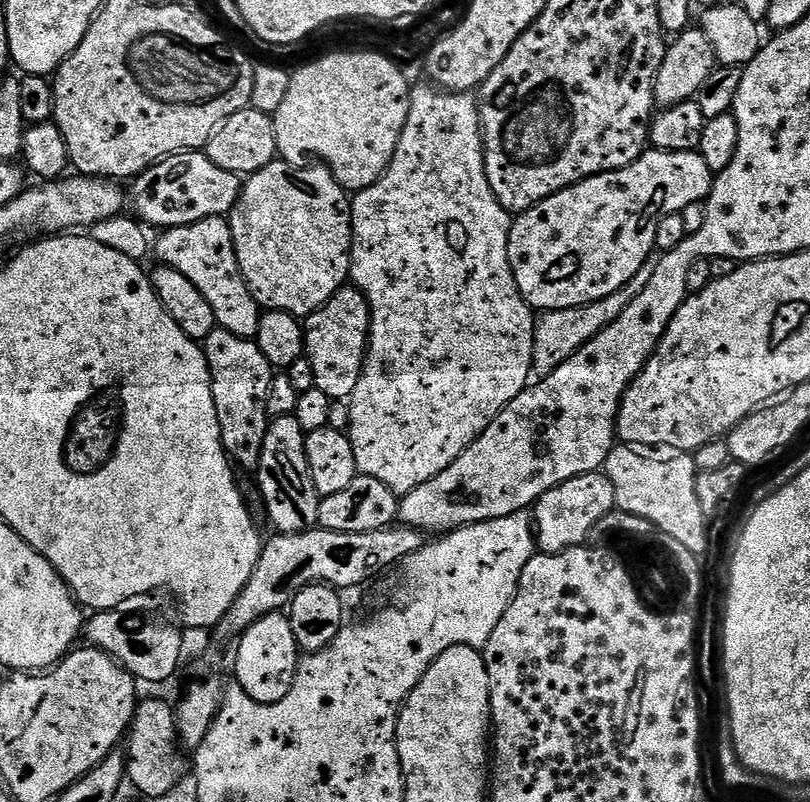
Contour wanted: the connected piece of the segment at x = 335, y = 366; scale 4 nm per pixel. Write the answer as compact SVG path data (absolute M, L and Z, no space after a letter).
M345 286L303 321L303 355L308 357L310 366L314 366L315 388L322 390L322 394L326 394L333 402L347 401L354 386L358 386L364 358L368 355L371 317L364 295L355 286Z

